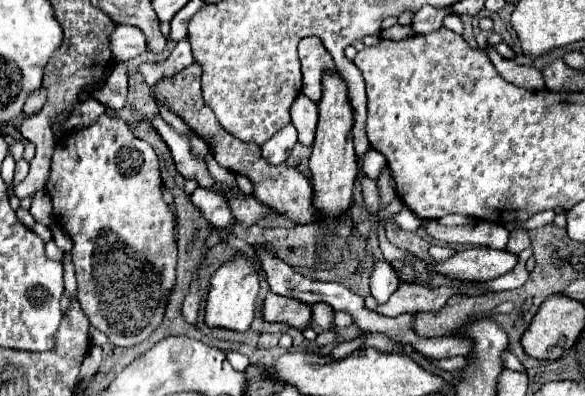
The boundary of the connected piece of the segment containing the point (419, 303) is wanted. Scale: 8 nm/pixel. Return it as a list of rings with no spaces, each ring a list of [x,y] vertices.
[[[478,282],[472,288],[466,288],[466,286],[428,288],[428,286],[418,286],[418,284],[400,284],[400,288],[390,296],[390,300],[386,304],[378,304],[372,296],[366,296],[364,304],[368,310],[374,310],[378,314],[400,316],[406,312],[436,312],[454,294],[480,296],[486,292],[490,292],[490,290],[482,288],[482,284],[478,284]]]

